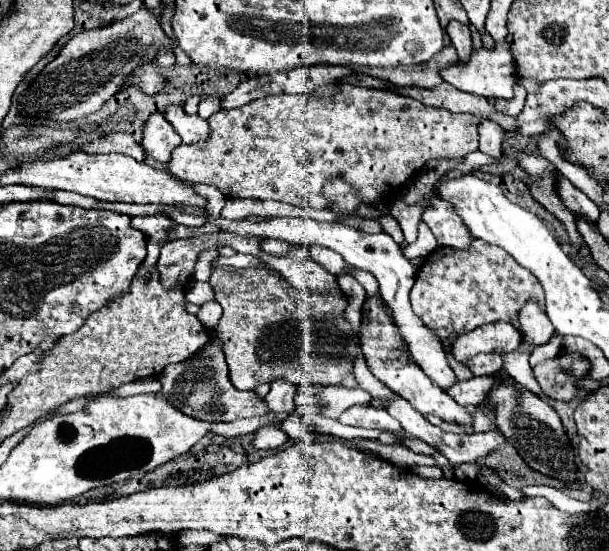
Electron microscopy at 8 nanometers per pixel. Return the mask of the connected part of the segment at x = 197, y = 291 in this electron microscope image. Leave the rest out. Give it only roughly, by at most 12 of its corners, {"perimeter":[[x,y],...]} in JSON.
{"perimeter":[[193,281],[185,297],[189,303],[203,305],[215,299],[209,281]]}

